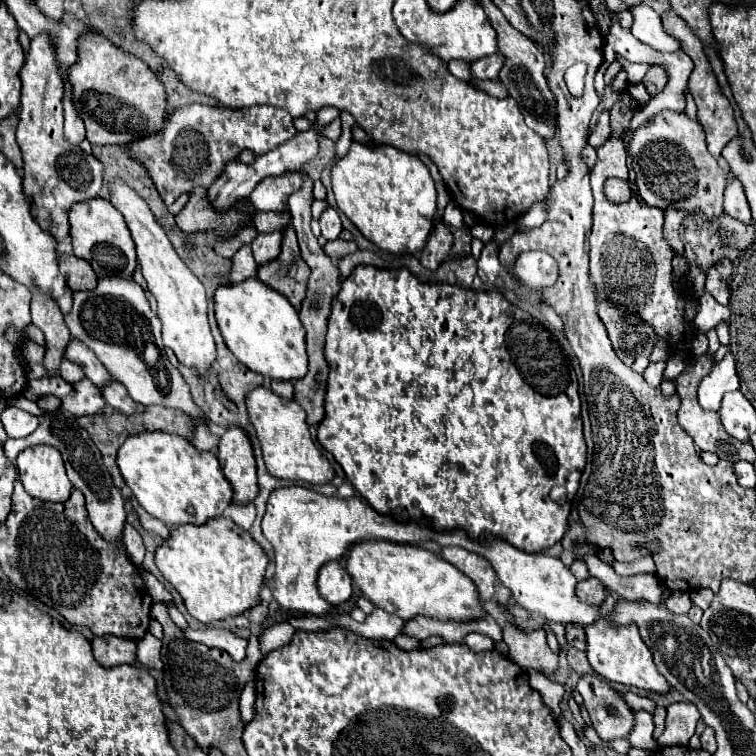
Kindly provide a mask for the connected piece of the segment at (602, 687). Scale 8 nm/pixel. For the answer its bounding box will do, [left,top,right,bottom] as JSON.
[577,675,633,739]

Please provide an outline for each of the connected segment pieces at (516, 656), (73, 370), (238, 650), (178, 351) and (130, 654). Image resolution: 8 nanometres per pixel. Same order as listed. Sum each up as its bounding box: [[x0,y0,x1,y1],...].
[[503,623,559,675],[59,359,85,383],[183,627,247,661],[109,179,215,373],[93,637,135,665]]

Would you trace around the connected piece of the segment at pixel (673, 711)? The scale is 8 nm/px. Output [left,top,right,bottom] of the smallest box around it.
[659,703,701,747]

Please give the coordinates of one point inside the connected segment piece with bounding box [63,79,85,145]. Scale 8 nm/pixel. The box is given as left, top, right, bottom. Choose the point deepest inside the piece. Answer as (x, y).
(74, 130)

